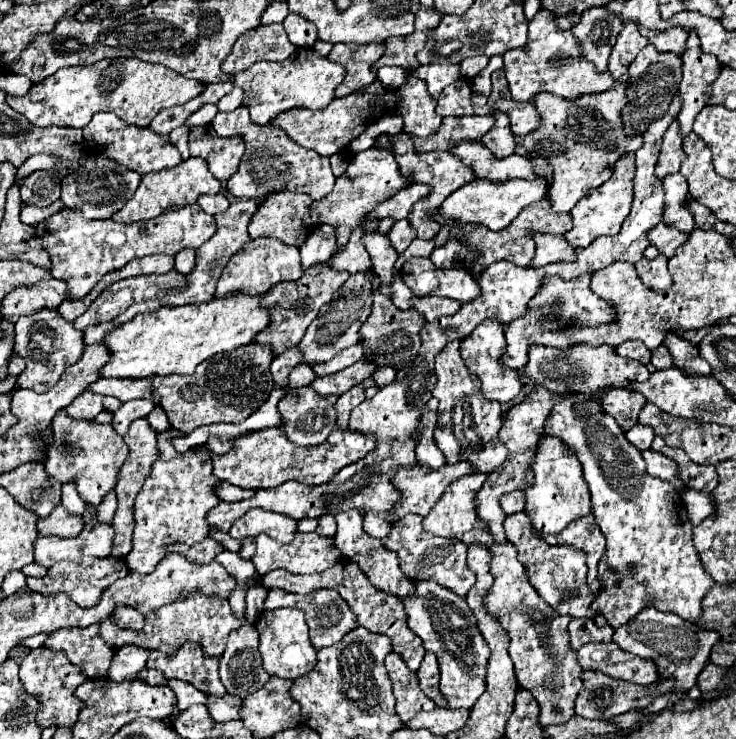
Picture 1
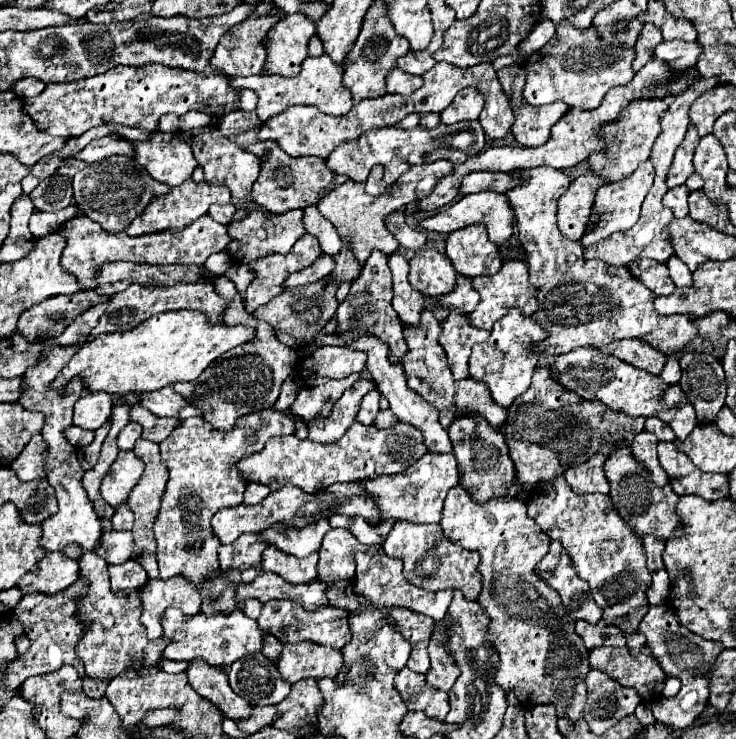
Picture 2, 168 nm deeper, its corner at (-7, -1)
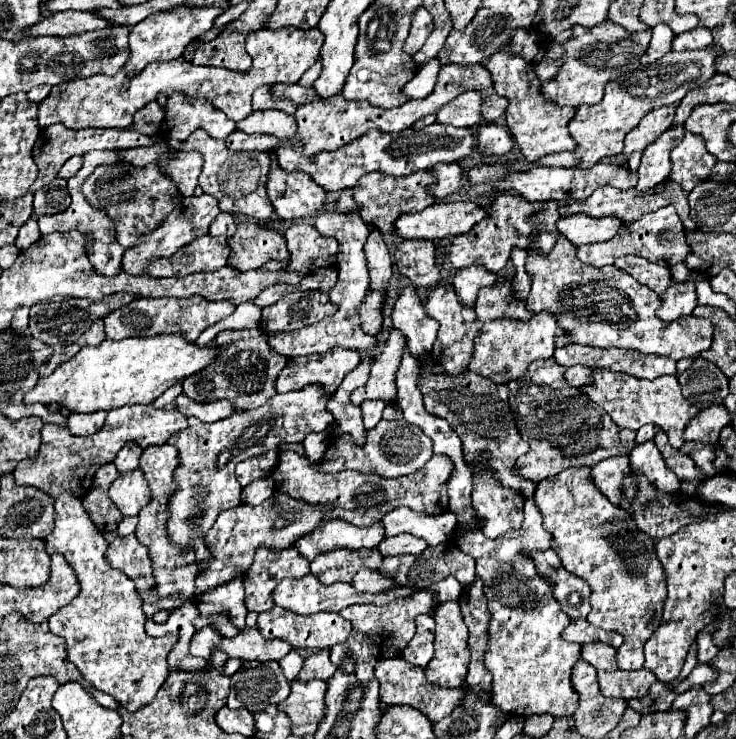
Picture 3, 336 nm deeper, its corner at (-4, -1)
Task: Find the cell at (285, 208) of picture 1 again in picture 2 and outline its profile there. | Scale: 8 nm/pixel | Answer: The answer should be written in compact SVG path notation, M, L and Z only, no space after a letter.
M252 210L242 222L232 222L228 226L228 234L242 242L244 248L240 248L240 262L242 264L248 264L250 260L256 260L264 254L272 254L272 252L278 252L278 254L286 254L290 252L290 248L294 246L294 242L298 238L302 238L306 234L306 228L304 228L304 210L288 210L284 214L274 214L274 212L264 212L264 210Z

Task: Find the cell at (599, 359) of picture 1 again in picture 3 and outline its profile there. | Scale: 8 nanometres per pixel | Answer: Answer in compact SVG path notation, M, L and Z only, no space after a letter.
M595 370L593 380L595 380L593 386L581 388L581 390L585 390L585 394L595 404L599 404L619 428L639 430L643 424L655 424L667 432L673 448L683 446L683 438L681 438L683 428L693 416L697 416L699 410L685 400L675 376L661 376L659 380L639 380L633 376L623 376L621 372Z

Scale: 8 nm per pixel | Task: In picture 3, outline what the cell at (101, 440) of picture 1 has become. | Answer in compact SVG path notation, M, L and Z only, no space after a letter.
M135 470L127 476L119 476L109 488L109 498L123 516L137 516L139 510L151 502L151 490L143 472Z

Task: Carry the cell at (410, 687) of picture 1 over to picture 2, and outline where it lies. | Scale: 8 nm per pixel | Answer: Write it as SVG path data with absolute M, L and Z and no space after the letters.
M404 666L396 674L394 684L396 684L396 690L400 692L404 704L408 706L408 710L426 712L426 716L436 718L436 720L446 718L446 714L450 710L448 694L428 686L424 674L416 674Z

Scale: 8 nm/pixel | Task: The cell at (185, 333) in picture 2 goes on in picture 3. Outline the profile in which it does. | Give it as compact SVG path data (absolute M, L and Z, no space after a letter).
M153 336L153 338L125 338L121 342L103 340L97 346L85 346L71 360L55 368L47 378L41 378L33 390L27 392L25 404L59 404L69 412L99 412L115 410L133 404L151 404L175 382L203 370L215 352L209 346L199 348L187 344L183 336Z

